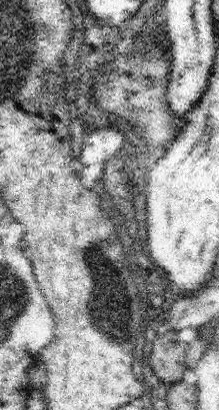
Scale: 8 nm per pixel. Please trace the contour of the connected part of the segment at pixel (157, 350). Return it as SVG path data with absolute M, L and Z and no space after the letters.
M161 330L146 354L152 372L165 384L175 384L183 377L187 367L188 345L178 341L177 331Z

